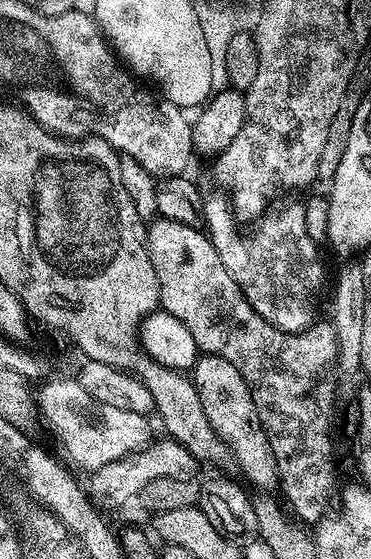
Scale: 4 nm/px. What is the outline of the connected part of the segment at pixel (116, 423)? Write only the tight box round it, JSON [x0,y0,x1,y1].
[38,379,153,474]

